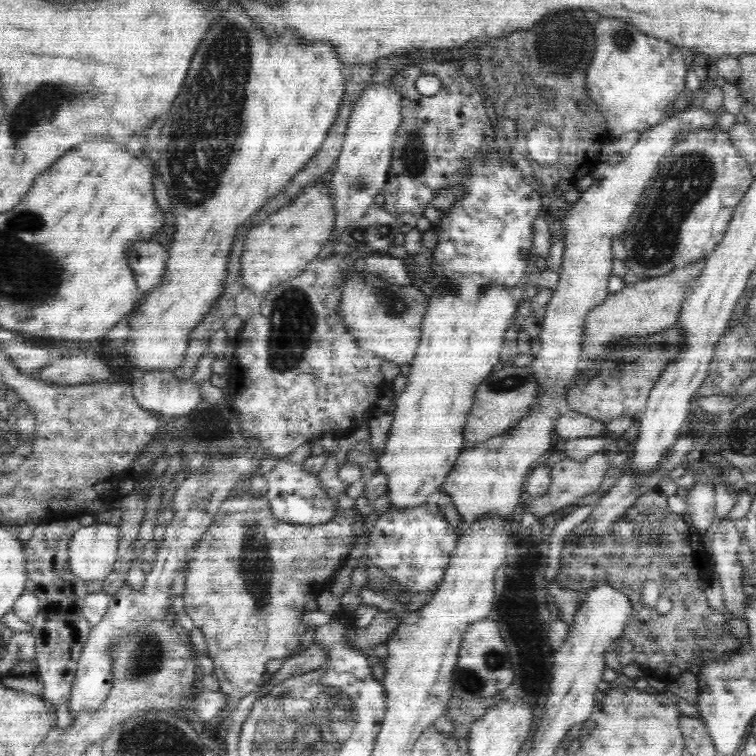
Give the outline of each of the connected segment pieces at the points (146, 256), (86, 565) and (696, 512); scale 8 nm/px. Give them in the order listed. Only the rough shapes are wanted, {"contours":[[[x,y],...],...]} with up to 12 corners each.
{"contours":[[[158,242],[134,244],[124,257],[137,287],[162,282],[168,252]],[[80,527],[69,569],[84,582],[108,578],[118,558],[118,528]],[[696,481],[684,493],[693,528],[698,532],[716,520],[712,483]]]}

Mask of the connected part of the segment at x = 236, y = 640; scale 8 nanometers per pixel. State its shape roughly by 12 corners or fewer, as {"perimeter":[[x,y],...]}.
{"perimeter":[[236,486],[179,571],[224,717],[301,648],[354,511],[278,520]]}

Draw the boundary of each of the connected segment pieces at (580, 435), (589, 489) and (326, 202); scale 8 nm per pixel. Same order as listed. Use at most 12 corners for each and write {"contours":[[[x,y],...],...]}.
{"contours":[[[575,410],[560,413],[564,440],[609,438],[606,423]],[[605,452],[570,457],[550,472],[550,489],[528,500],[539,518],[597,493],[611,467]],[[324,183],[248,232],[241,285],[272,292],[331,240]]]}

